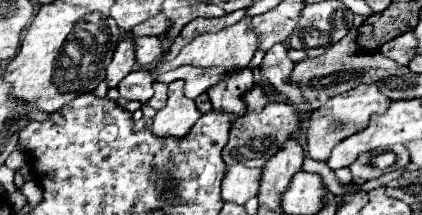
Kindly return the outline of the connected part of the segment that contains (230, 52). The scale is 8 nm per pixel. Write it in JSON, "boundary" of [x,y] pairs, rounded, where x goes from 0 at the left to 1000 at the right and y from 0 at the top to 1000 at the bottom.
{"boundary":[[[592,79],[564,98],[559,116],[526,135],[517,153],[483,153],[474,172],[464,172],[460,191],[450,191],[408,284],[398,293],[379,293],[365,312],[360,358],[374,358],[379,340],[393,340],[403,321],[431,312],[431,302],[460,302],[460,312],[536,312],[536,321],[569,321],[569,312],[588,312],[607,219],[611,219],[611,181],[602,181],[602,163],[592,163],[588,144],[592,116]]]}

